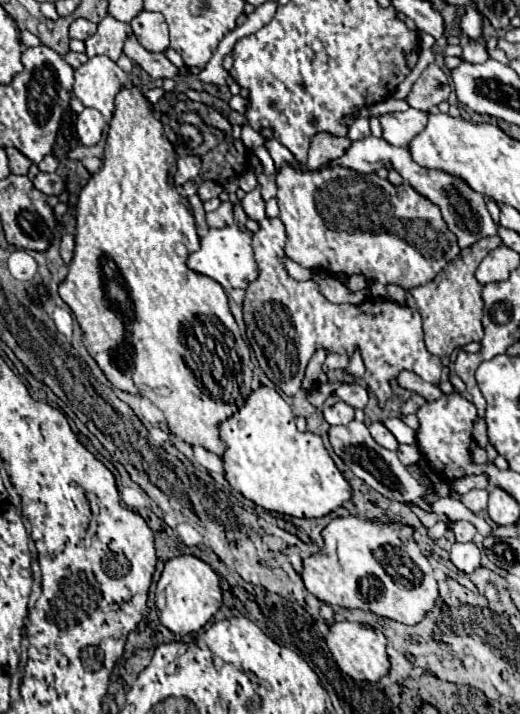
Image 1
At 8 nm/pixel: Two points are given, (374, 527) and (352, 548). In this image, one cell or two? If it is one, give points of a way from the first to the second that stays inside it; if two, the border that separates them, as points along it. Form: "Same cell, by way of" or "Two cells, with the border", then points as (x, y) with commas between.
Same cell, by way of (364, 539)

